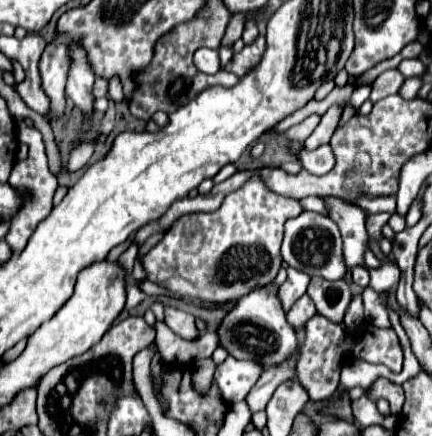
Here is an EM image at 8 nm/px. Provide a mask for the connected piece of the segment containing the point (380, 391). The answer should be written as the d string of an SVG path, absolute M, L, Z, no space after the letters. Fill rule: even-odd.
M378 378L368 390L366 390L366 396L372 400L372 402L378 402L380 398L388 400L390 402L390 412L394 416L400 414L400 408L404 404L404 390L402 386L386 380L386 378Z

